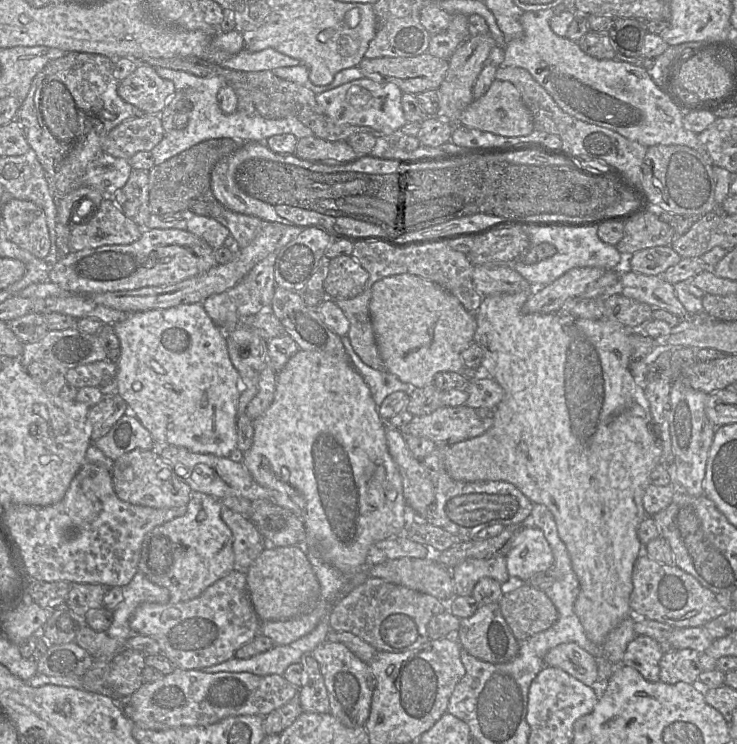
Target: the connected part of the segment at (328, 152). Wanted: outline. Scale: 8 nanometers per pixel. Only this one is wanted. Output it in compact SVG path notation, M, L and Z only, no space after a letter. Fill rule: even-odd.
M314 135L298 139L294 154L302 160L330 165L348 163L357 156L346 141L326 141Z

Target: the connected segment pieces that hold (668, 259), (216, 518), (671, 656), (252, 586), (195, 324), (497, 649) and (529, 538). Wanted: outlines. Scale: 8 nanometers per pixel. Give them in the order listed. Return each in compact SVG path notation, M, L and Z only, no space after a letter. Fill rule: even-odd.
M671 245L655 246L639 250L626 257L625 266L627 270L644 275L661 275L681 259Z
M191 492L191 497L187 505L187 511L184 515L173 518L172 520L155 527L151 532L149 532L141 546L140 558L138 563L138 572L142 572L144 576L151 581L152 583L166 588L169 591L170 601L172 602L181 602L188 601L193 598L198 597L202 592L204 592L210 585L219 580L220 578L226 576L232 570L236 568L233 552L233 535L230 528L222 520L221 510L223 506L220 500L212 497L211 495L202 493L202 492Z
M674 649L659 662L659 680L667 684L693 684L700 673L699 653L693 649Z
M266 545L245 570L252 605L261 621L286 621L310 613L320 599L320 584L302 545Z
M202 304L138 312L114 324L114 331L120 342L115 391L151 434L154 443L184 447L191 452L219 457L237 456L241 378L230 360L226 334L214 324Z
M499 602L481 605L472 616L460 620L459 643L470 655L492 664L511 662L519 653L519 641L502 616Z
M526 525L506 555L506 565L511 577L523 582L534 574L553 567L552 549L543 531L533 525Z

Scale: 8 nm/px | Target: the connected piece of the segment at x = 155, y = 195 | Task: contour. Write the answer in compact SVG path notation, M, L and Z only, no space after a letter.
M216 138L202 141L173 156L148 172L149 207L154 215L172 214L189 210L194 200L215 199L211 191L211 172L222 159L241 149L246 141Z

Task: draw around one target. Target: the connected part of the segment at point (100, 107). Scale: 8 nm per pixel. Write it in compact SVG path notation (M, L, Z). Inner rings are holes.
M68 52L64 57L50 61L33 79L29 93L21 103L17 112L17 121L25 131L25 137L29 146L36 152L37 158L42 165L48 182L49 189L56 200L64 197L69 192L83 185L83 177L89 163L103 154L102 143L107 134L120 123L142 117L145 113L137 107L125 102L118 94L119 81L114 77L115 59L100 54Z

